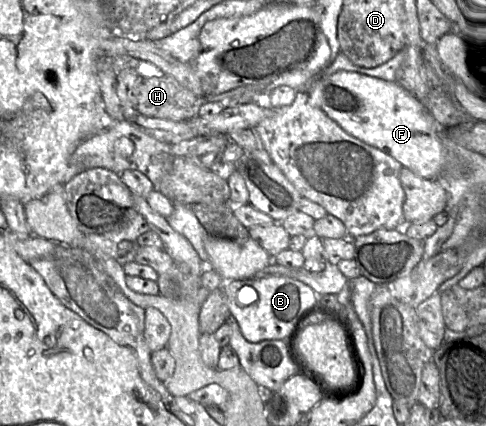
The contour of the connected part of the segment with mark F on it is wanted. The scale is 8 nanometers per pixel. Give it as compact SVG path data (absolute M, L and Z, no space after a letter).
M337 71L309 87L311 104L321 108L343 130L383 151L416 175L437 180L447 162L447 136L431 112L396 81Z

